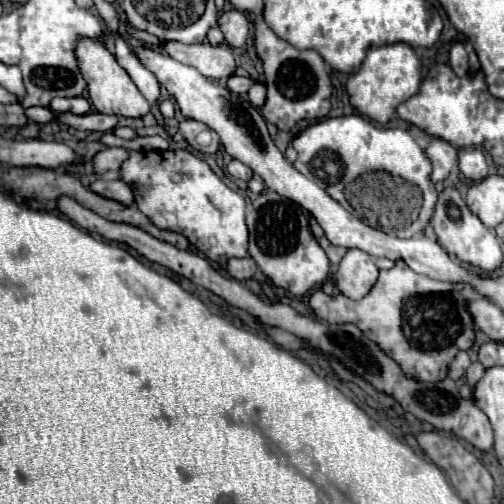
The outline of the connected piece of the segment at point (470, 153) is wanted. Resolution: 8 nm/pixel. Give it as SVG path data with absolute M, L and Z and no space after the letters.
M478 148L460 150L458 152L458 168L468 180L474 180L474 182L480 182L488 176L486 158L484 158L482 150L478 150Z

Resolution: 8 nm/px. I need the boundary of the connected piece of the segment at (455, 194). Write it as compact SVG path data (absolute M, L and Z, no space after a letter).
M446 186L440 190L436 210L432 216L432 226L438 236L438 242L462 262L468 262L486 272L502 264L502 248L496 234L490 228L486 228L474 212L470 212L470 208L466 206L466 200L460 196L460 192L454 186Z

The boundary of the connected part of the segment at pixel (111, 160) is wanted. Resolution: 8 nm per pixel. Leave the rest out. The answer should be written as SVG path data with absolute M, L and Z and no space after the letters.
M106 148L94 158L94 172L106 172L106 170L118 170L122 162L128 158L126 148Z

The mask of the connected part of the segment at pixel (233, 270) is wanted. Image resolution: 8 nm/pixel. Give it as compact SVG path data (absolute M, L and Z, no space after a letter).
M246 256L246 258L230 258L228 260L228 272L236 280L246 280L246 278L254 276L256 264L254 264L254 260L250 256Z

